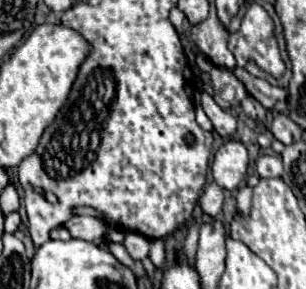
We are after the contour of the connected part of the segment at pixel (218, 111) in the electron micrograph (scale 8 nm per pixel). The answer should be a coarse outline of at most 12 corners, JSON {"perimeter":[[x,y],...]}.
{"perimeter":[[203,92],[201,106],[221,137],[233,135],[235,117]]}

